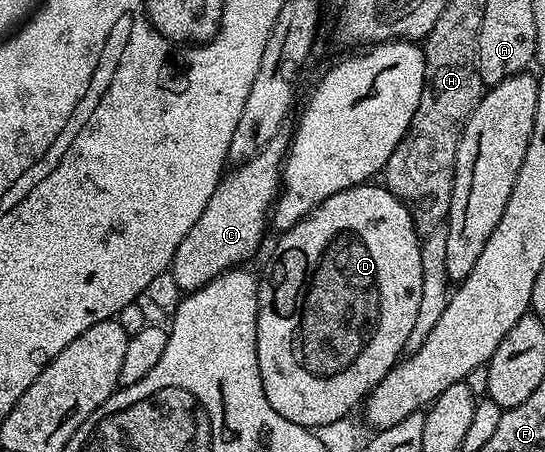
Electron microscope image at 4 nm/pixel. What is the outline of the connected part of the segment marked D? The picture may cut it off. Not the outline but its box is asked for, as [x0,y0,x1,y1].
[256,183,422,430]

